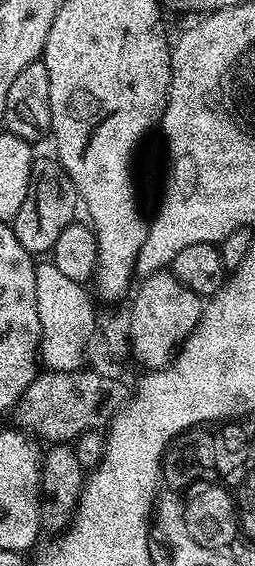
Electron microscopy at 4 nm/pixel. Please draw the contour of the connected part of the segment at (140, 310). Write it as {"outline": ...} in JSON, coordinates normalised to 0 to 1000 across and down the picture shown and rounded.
{"outline":[[[620,481],[635,484],[604,484],[592,491],[573,491],[557,498],[557,507],[541,514],[529,511],[525,535],[510,541],[510,555],[502,553],[502,611],[525,625],[576,648],[576,655],[647,654],[671,640],[682,638],[710,610],[729,602],[729,595],[745,592],[776,576],[776,569],[792,564],[792,549],[800,546],[796,528],[769,516],[753,516],[737,507],[690,489],[675,481]]]}

